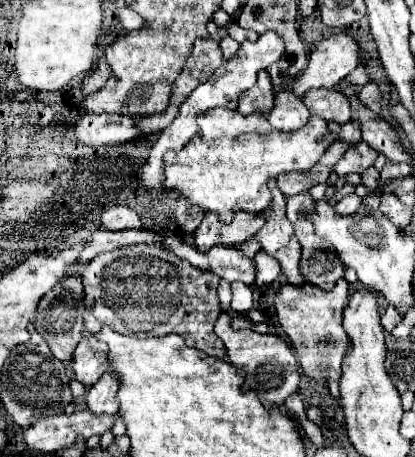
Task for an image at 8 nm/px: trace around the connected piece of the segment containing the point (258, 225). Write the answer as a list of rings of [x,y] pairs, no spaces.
[[[239,211],[232,222],[221,222],[218,215],[206,212],[201,224],[194,233],[196,248],[207,252],[215,245],[238,246],[250,239],[264,226],[261,214]]]

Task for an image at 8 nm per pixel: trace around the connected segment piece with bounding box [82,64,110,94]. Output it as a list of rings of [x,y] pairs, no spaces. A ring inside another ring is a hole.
[[[102,64],[94,74],[90,74],[90,76],[84,80],[84,84],[82,84],[84,94],[94,94],[96,90],[100,90],[100,88],[106,84],[108,76],[110,76],[110,70],[108,70],[106,64]]]

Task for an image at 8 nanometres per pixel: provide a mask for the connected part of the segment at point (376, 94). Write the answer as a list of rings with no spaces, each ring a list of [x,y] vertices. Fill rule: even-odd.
[[[376,82],[366,84],[366,86],[360,90],[360,100],[362,100],[372,112],[378,114],[380,108],[382,108],[382,92],[380,92],[378,84],[376,84]]]

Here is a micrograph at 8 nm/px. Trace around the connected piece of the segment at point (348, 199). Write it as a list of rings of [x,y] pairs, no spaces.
[[[355,193],[342,198],[335,206],[336,211],[342,215],[353,215],[362,206],[362,198]]]

